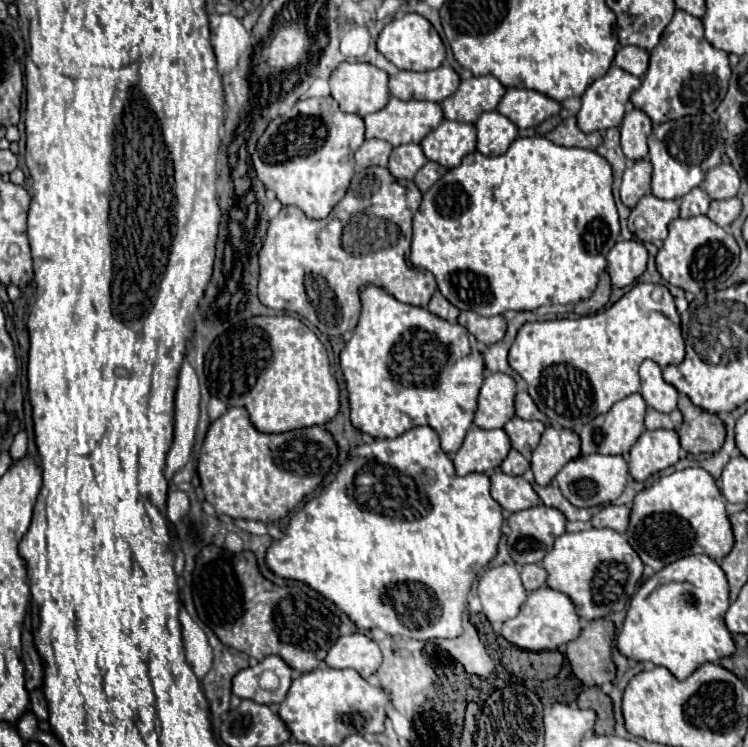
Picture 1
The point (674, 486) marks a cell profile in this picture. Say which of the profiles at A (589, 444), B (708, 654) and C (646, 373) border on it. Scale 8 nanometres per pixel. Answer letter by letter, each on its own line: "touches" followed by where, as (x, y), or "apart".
A: apart
B: touches (683, 557)
C: apart

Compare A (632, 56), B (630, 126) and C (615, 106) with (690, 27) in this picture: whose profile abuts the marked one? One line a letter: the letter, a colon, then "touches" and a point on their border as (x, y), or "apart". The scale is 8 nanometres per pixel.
A: touches (648, 64)
B: touches (644, 113)
C: touches (635, 91)

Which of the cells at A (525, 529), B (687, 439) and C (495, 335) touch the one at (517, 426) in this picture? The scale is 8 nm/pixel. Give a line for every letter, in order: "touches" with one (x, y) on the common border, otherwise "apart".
A: apart
B: apart
C: apart

